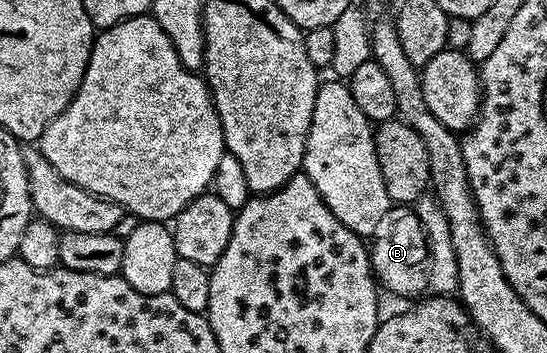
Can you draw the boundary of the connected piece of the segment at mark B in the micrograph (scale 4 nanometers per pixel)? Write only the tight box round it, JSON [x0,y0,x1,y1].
[369,205,428,299]

